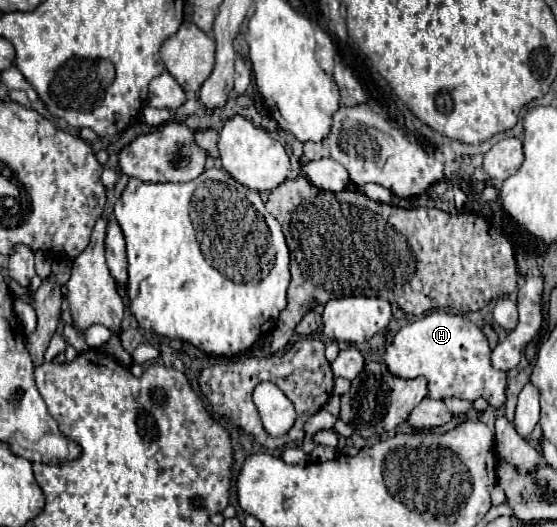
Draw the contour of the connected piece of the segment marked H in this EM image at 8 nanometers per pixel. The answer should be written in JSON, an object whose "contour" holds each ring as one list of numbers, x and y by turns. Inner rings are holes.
{"contour":[[431,312,421,320,405,324,387,344,381,362,397,378,423,376,429,382,429,396,443,400,455,396,467,402,485,398,491,406,505,402,505,372,491,366,491,350,485,334,465,316]]}

